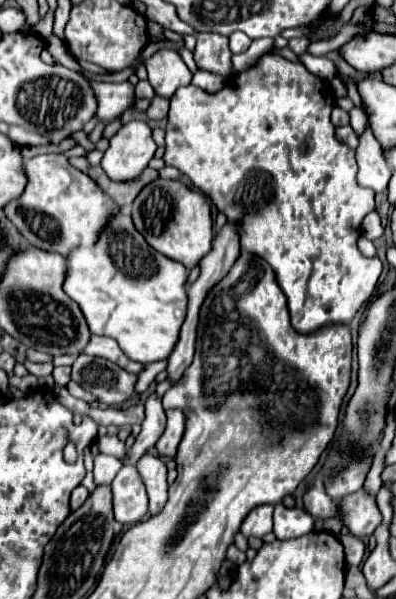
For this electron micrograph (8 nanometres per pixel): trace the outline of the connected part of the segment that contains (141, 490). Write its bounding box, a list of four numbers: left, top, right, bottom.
[112,467,148,525]

